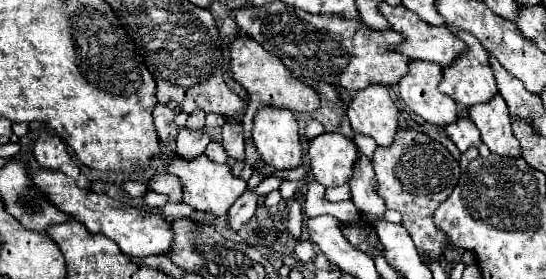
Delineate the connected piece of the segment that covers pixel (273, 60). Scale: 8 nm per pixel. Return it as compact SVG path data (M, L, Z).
M241 36L231 44L231 66L229 66L229 70L231 70L231 76L249 94L249 106L247 106L247 112L243 116L243 128L245 128L247 138L251 138L255 114L265 106L285 108L291 112L313 112L315 108L319 108L319 94L309 84L303 84L301 80L293 78L291 72L283 66L283 62L277 56L263 50L261 44L257 44L255 40L251 40L247 36Z

